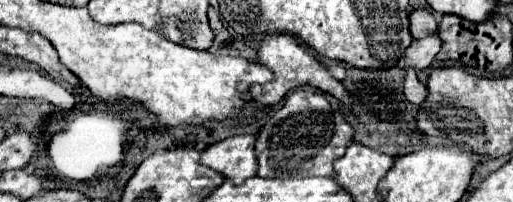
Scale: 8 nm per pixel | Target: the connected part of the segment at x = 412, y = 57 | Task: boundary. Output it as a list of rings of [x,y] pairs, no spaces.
[[[438,30],[436,32],[430,32],[426,38],[412,40],[410,48],[406,50],[408,66],[412,66],[416,70],[428,68],[432,64],[432,60],[436,58],[436,54],[440,52],[440,48],[442,48],[442,40],[440,40]]]

